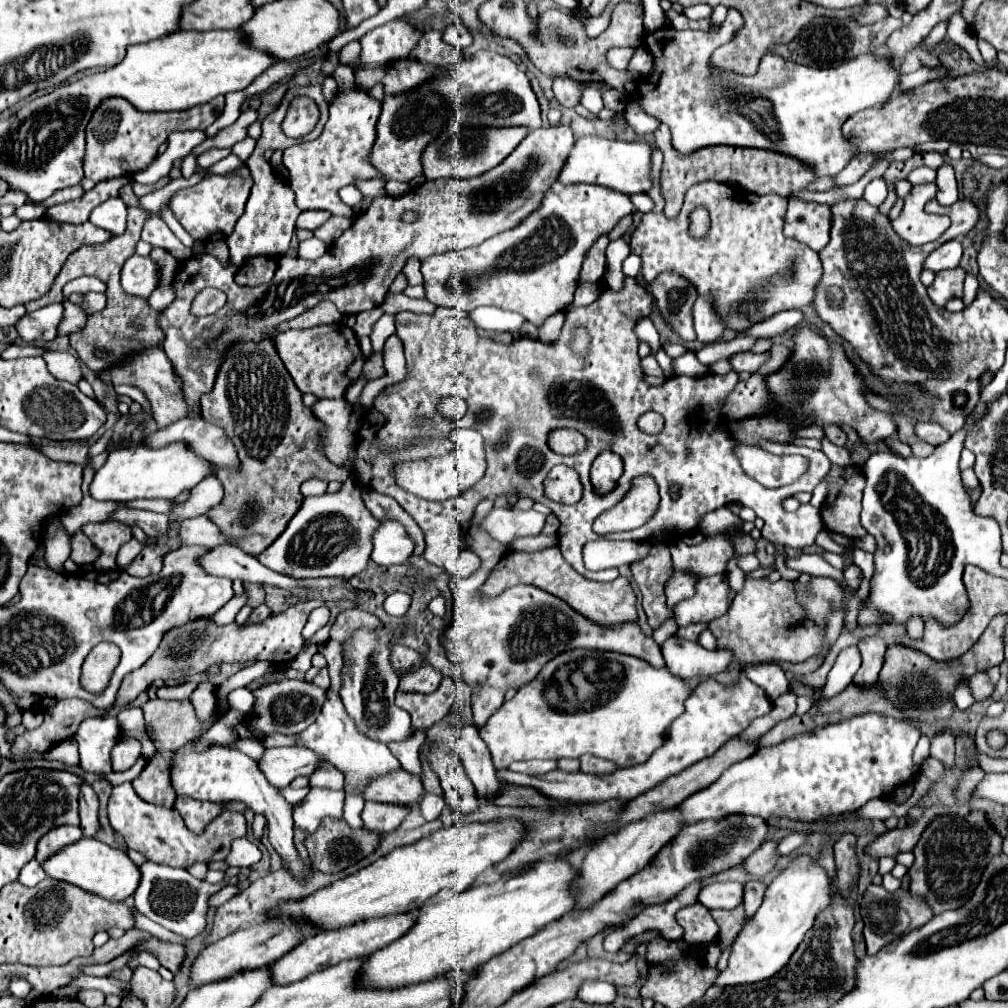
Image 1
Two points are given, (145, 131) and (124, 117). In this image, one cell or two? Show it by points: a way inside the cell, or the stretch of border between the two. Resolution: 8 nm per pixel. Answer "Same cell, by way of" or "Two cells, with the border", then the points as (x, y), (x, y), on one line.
Same cell, by way of (145, 121)

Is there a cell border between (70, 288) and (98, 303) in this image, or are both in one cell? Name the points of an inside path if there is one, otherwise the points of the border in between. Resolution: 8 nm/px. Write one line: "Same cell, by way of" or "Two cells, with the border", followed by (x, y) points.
Two cells, with the border (68, 299), (72, 294), (75, 293), (88, 293), (93, 291), (105, 293)

